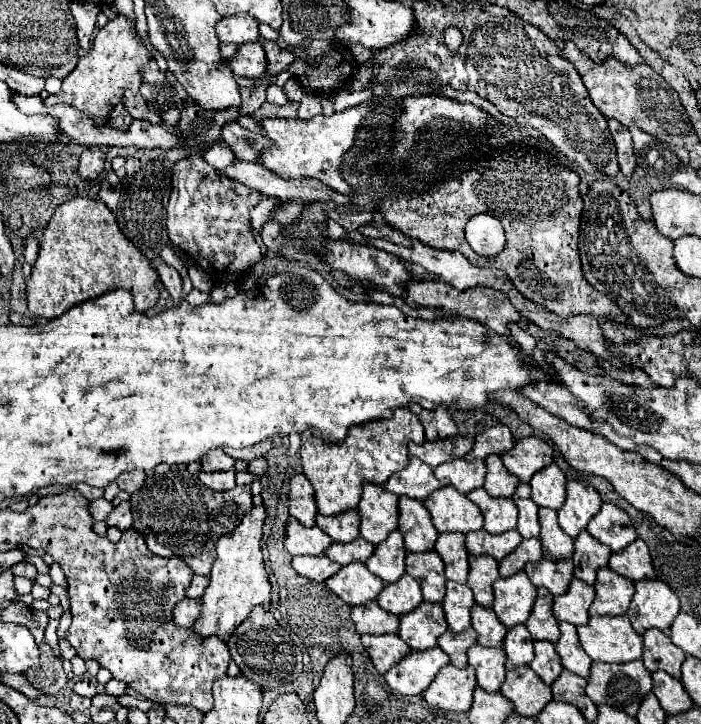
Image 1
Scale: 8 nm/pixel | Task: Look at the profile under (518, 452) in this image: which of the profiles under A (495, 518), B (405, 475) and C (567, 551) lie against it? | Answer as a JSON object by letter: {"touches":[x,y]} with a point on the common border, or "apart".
{"A":"apart","B":"apart","C":"apart"}

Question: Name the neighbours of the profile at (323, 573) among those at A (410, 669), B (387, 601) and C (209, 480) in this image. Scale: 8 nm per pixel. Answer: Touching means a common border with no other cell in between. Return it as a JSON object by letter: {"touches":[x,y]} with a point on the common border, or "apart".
{"A":"apart","B":"apart","C":"apart"}

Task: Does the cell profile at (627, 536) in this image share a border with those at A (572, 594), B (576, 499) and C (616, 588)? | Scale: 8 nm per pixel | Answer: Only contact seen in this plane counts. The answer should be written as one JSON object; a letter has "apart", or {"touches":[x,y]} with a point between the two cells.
{"A":"apart","B":{"touches":[593,517]},"C":"apart"}

